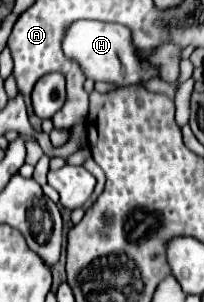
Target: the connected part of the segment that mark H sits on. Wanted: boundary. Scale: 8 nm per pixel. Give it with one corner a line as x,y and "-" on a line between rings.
79,20
79,24
69,26
69,32
63,40
63,52
65,56
77,60
85,76
93,78
95,82
103,80
103,82
113,82
117,86
129,86
129,84
141,84
143,80
157,76
157,72
153,72
153,68
149,68
147,62
137,60
129,30
121,24

